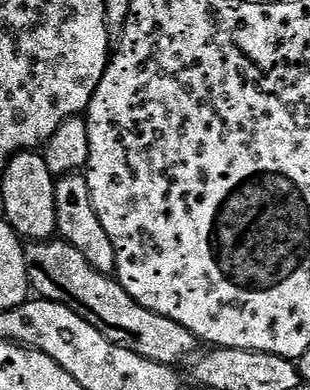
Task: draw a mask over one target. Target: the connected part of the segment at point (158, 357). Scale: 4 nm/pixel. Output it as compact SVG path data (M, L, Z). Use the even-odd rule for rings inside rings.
M61 240L30 242L25 251L26 271L33 293L50 302L64 304L64 308L72 308L76 316L88 320L88 324L92 324L100 336L112 340L112 344L120 344L120 348L128 348L128 352L136 352L136 356L144 356L161 366L177 367L178 362L193 359L199 353L198 337L188 332L184 324L176 324L176 320L168 320L168 316L154 314L136 304L136 300L124 292L117 277L96 272L72 244Z

